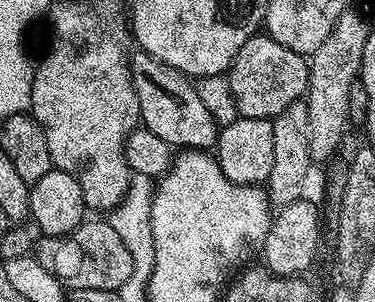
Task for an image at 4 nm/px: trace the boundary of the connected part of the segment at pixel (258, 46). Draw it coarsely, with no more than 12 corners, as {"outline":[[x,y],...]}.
{"outline":[[261,32],[227,71],[240,116],[306,95],[306,57]]}

